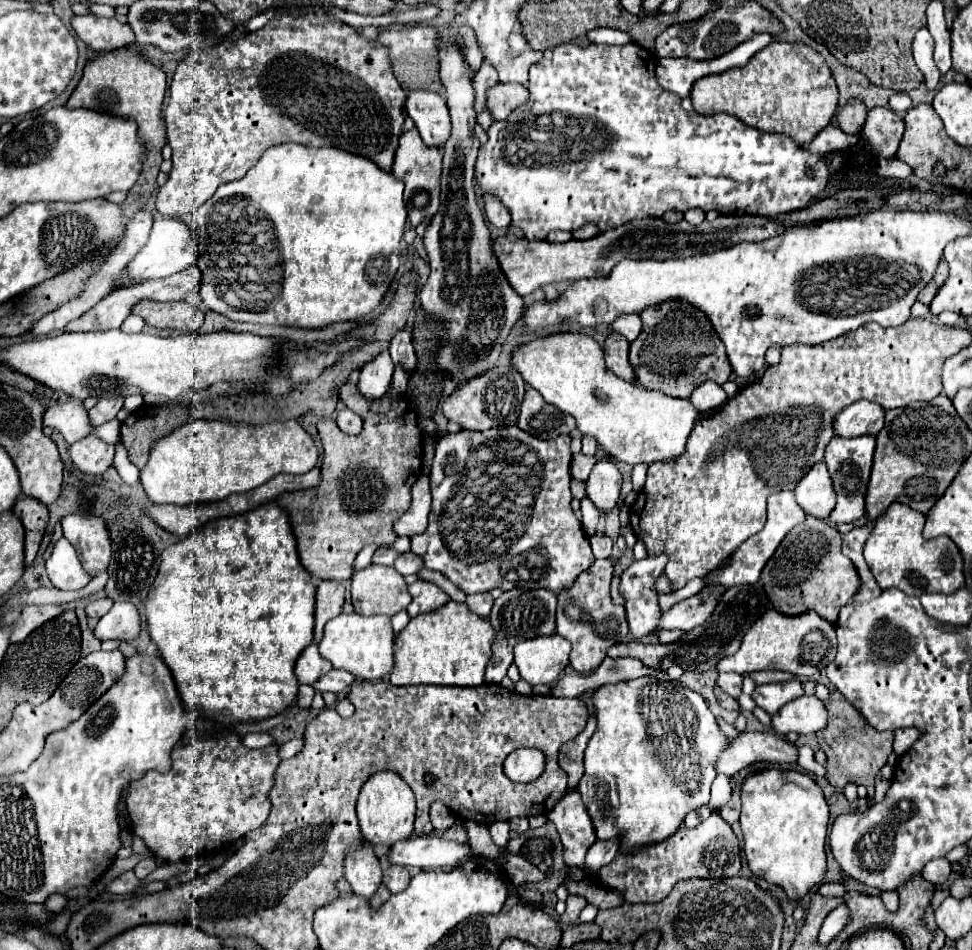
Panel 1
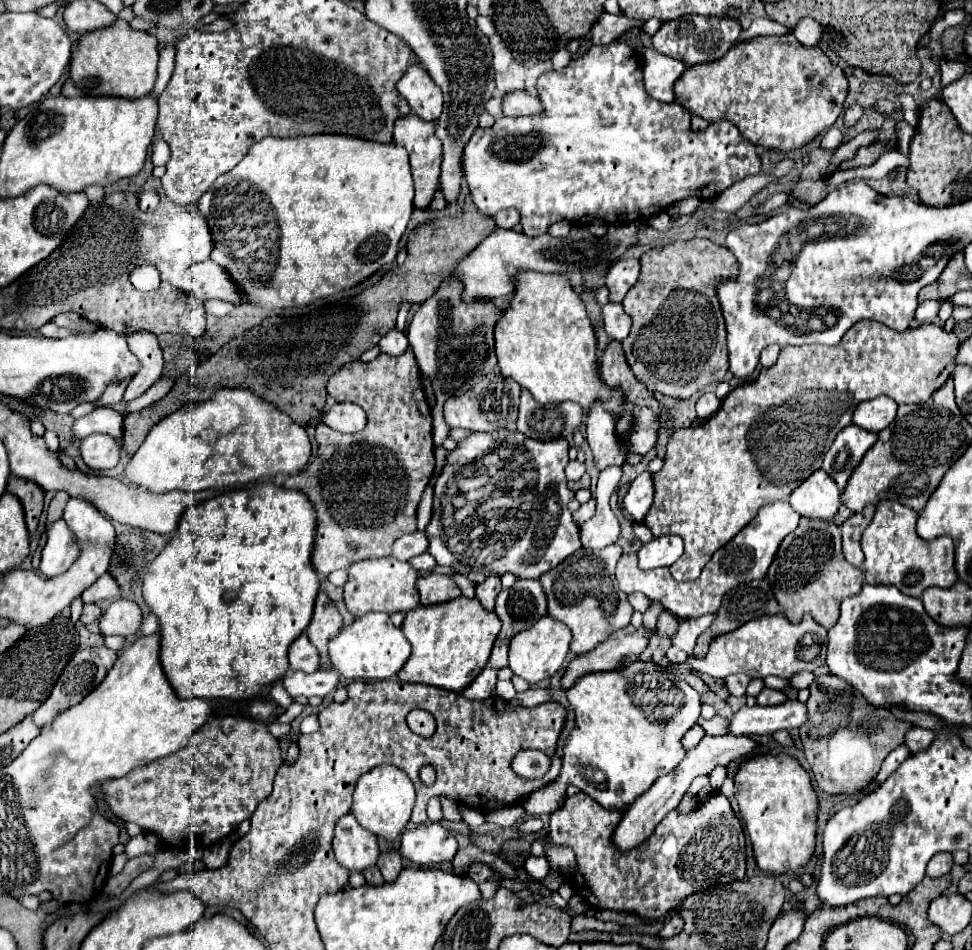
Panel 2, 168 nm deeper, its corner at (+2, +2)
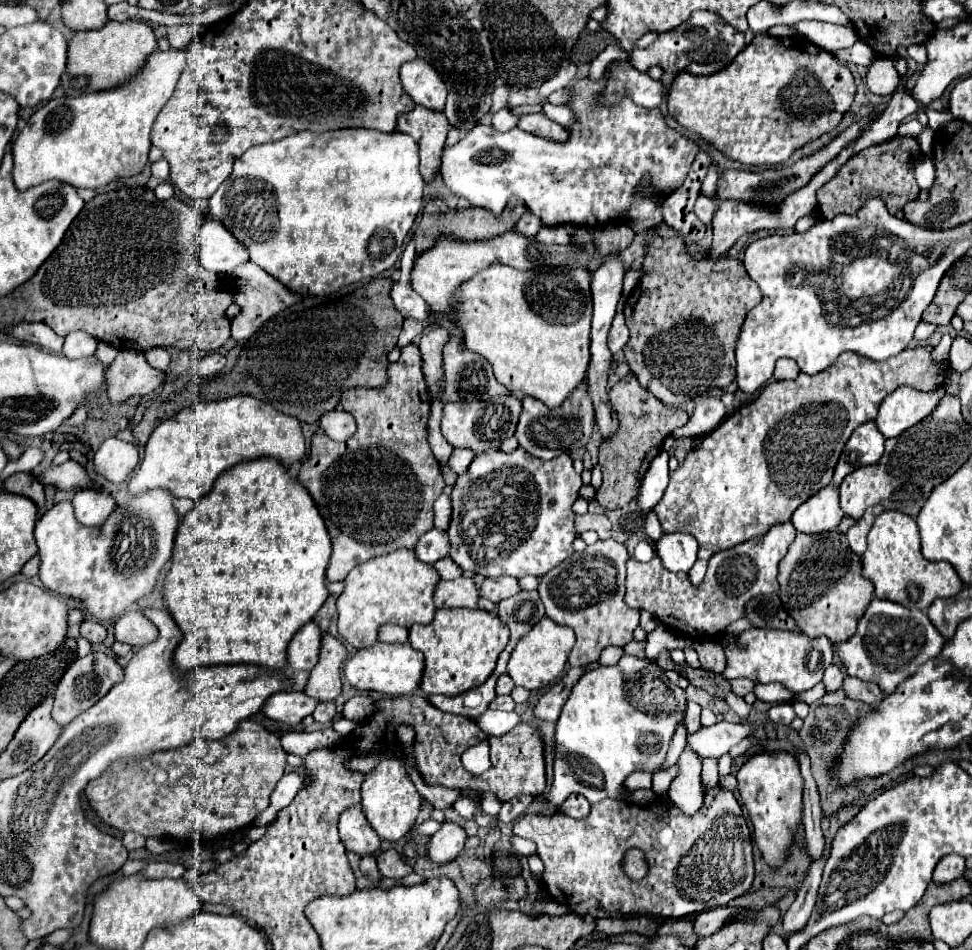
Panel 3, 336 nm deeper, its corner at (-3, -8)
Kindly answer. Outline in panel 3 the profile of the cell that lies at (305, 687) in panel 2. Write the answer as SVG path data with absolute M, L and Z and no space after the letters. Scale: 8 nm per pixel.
M277 692L269 696L261 708L263 716L269 720L277 720L289 726L299 724L305 716L313 714L317 706L315 698L309 698L305 692Z

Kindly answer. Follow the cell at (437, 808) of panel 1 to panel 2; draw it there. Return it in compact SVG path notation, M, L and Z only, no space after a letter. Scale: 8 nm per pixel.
M432 798L432 800L429 800L427 816L431 822L440 822L440 820L442 820L442 806L440 798Z

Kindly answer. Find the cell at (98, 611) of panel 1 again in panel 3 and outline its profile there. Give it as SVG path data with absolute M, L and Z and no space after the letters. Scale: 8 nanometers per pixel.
M87 618L87 620L81 622L81 636L85 640L89 640L91 644L101 644L105 640L105 636L107 636L107 630L105 630L105 626L101 622L97 622L93 618Z

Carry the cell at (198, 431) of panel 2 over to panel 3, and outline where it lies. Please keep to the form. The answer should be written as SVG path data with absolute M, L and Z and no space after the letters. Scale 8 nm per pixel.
M251 396L195 402L153 430L145 444L143 462L129 478L129 492L131 496L137 496L153 488L165 488L175 498L191 498L197 502L209 494L219 474L235 464L273 456L291 468L301 462L303 454L305 438L299 420L277 412L271 404Z

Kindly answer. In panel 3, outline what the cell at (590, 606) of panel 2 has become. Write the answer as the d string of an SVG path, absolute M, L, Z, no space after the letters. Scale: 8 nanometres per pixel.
M613 538L599 540L583 552L575 552L541 578L539 596L545 604L547 616L575 630L577 642L569 654L571 666L587 666L597 662L601 650L609 644L625 646L633 640L633 630L639 626L639 612L623 602L627 560L629 552L623 544Z

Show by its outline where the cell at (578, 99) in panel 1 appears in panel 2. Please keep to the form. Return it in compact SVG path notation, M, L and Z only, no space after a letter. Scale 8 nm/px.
M616 40L610 44L600 44L600 46L594 44L586 54L572 58L566 68L544 72L538 78L536 88L538 88L538 98L542 104L542 110L536 116L498 118L492 128L486 128L486 130L480 130L478 134L474 134L472 140L468 142L468 148L464 150L464 180L470 186L472 200L474 200L476 208L486 216L492 216L494 212L504 210L504 208L516 208L520 212L520 226L526 236L532 236L532 238L542 236L542 234L546 234L548 226L558 220L568 220L574 224L576 222L588 224L588 218L604 218L608 222L616 222L616 218L620 218L620 216L624 216L624 222L634 222L638 218L650 218L652 214L664 212L674 202L686 200L686 192L700 194L702 190L710 190L710 192L714 192L714 196L720 196L726 188L744 180L746 176L760 174L762 160L756 152L756 144L752 144L748 138L744 138L732 122L726 122L726 120L712 122L712 124L708 124L706 130L696 132L690 128L690 112L682 104L678 104L678 102L664 104L660 100L654 100L652 96L648 96L648 92L644 90L644 82L642 82L640 58L622 40Z

